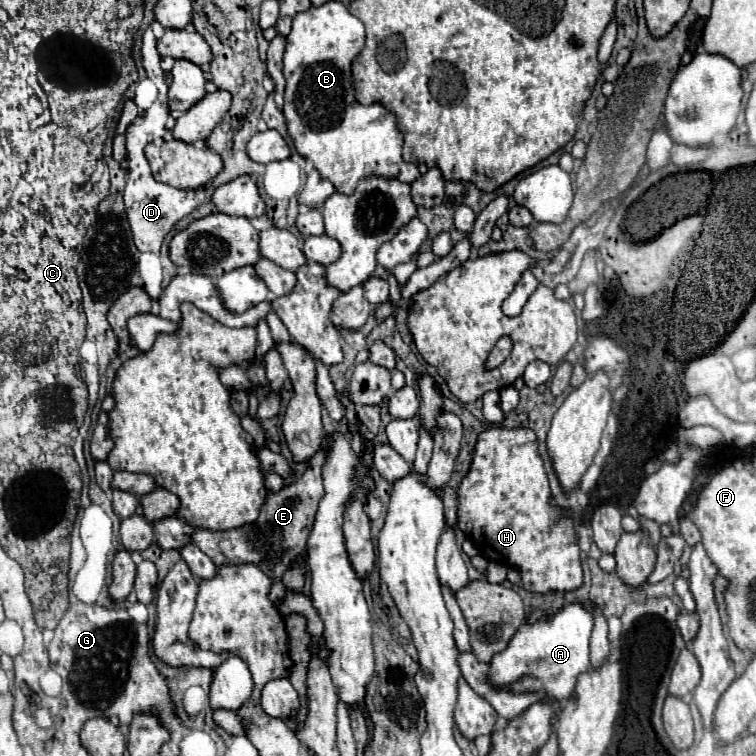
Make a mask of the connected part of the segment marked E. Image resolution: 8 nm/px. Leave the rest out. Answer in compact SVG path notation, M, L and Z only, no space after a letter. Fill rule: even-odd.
M319 450L305 474L289 484L283 486L279 492L269 492L265 498L265 504L261 506L261 514L253 524L245 524L241 528L233 530L197 530L193 534L193 544L197 544L217 566L227 564L259 564L261 570L273 580L281 580L285 570L289 570L299 556L305 556L305 544L309 538L309 532L313 528L317 504L323 496L323 482L321 482L321 468L325 462L325 450Z

